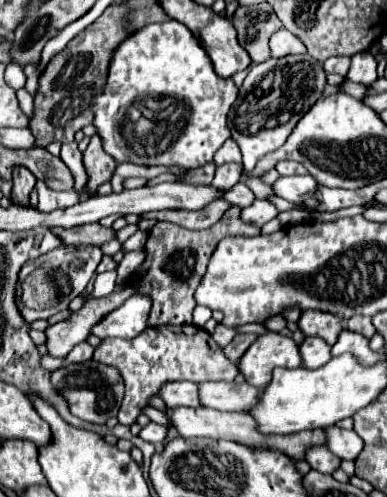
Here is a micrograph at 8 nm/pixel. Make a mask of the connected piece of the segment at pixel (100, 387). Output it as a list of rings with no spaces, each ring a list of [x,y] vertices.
[[[87,360],[83,364],[65,364],[51,374],[51,384],[69,400],[69,408],[77,418],[93,424],[105,424],[109,418],[117,416],[125,394],[125,384],[119,370],[95,360]]]

